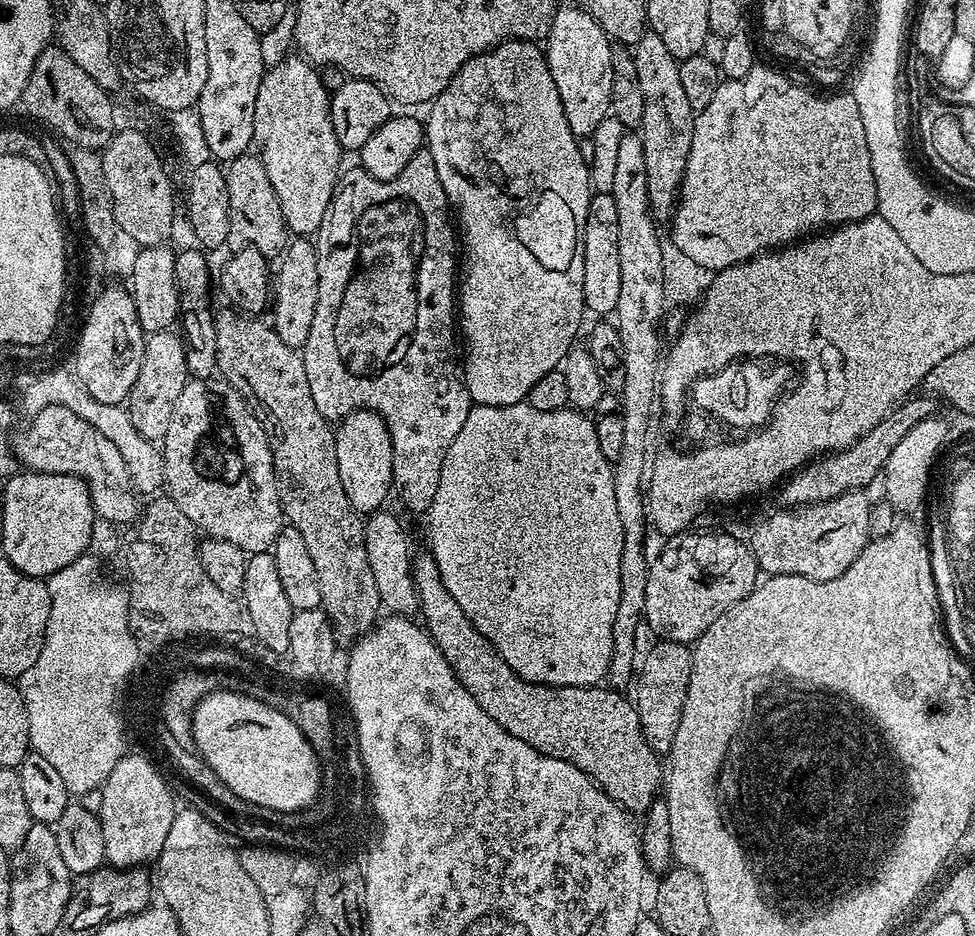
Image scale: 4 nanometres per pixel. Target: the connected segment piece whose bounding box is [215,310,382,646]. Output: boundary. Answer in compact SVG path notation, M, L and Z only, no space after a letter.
M235 310L227 311L215 313L218 342L216 366L219 375L247 402L264 428L270 454L274 458L276 485L285 521L298 530L306 542L306 550L318 574L318 590L322 590L320 607L332 623L337 641L341 645L351 645L377 623L382 605L378 585L374 582L374 570L370 570L370 558L364 545L364 520L350 506L350 498L346 498L346 490L342 490L342 478L338 478L338 450L333 425L322 414L318 414L318 406L314 406L303 355L297 349L286 346L286 342L278 338L275 327L267 323L264 325L260 318Z

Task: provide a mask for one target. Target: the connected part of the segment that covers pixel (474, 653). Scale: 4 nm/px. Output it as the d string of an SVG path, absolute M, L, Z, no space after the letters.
M430 554L417 555L412 561L412 577L414 578L414 590L418 594L418 616L426 625L426 631L432 641L438 646L438 650L446 658L446 662L452 667L452 673L466 686L470 698L506 730L506 734L514 734L526 746L534 746L542 754L550 758L558 758L562 762L570 762L578 766L587 774L602 791L616 804L619 804L629 814L647 813L648 809L656 803L660 792L660 779L664 772L660 769L661 757L646 742L642 734L640 716L636 712L636 705L631 699L619 696L619 691L608 686L562 686L553 688L546 684L535 684L516 675L510 666L494 650L494 646L484 635L476 629L474 622L462 614L458 602L450 598L450 590L442 582L438 574L438 566Z

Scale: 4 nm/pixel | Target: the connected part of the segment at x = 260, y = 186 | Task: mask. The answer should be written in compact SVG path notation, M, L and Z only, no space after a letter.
M245 154L227 161L224 168L226 174L226 190L230 190L230 230L241 245L257 248L265 256L272 258L274 254L283 253L290 233L282 218L282 206L278 206L278 194L274 194L274 186L266 175L266 166L259 155Z

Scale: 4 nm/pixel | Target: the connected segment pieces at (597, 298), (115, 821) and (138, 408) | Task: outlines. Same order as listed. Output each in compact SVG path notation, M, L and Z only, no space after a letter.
M596 192L586 210L586 230L584 231L584 257L582 258L582 298L585 309L596 318L604 318L615 313L618 306L618 293L622 278L618 263L618 209L614 207L611 192Z
M124 758L124 763L111 774L106 789L102 790L102 810L98 813L102 826L102 846L104 859L113 868L139 868L148 863L159 861L162 846L166 846L166 834L170 834L170 826L178 811L178 803L172 797L169 781L160 783L160 775L149 768L144 760Z
M175 331L154 332L145 339L142 370L138 370L138 379L130 390L126 407L138 434L153 442L163 441L166 430L170 430L170 418L178 396L188 385L190 379L186 366L186 345Z

